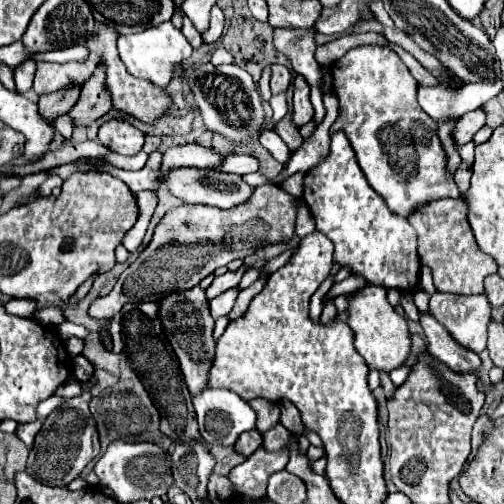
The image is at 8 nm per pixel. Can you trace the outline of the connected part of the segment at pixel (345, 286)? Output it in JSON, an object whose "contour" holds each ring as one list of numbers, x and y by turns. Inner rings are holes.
{"contour":[[348,276,346,280,342,280,342,282,334,284,334,286,328,290,328,294,324,296,324,304,326,304,328,300,334,300,334,298,336,298,336,296,340,296,340,294,350,294,350,292,354,292,354,290,356,290,356,288,360,288,360,286,364,286,364,280,362,280,362,278]]}

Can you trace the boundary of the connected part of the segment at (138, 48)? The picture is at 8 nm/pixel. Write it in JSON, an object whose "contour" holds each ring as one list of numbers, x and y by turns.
{"contour":[[171,21,163,22,156,28,152,28,152,32,148,30,148,32,140,32,140,34,132,34,132,36,120,36,118,50,120,50,120,58,122,58,124,66,128,68,128,72,132,76,146,78,160,88,168,86,168,82,174,78,174,70,178,66,182,66,184,60,190,58,190,54,192,54,192,46,184,38,184,34,174,28]]}

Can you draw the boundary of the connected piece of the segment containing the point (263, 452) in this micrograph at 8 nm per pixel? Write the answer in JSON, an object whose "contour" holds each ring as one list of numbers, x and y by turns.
{"contour":[[260,446,252,456,248,456,242,464,238,464,232,474,232,492,236,500,250,500,256,502,266,496,266,486,270,474,284,470,288,464,288,450,268,452,264,446]]}

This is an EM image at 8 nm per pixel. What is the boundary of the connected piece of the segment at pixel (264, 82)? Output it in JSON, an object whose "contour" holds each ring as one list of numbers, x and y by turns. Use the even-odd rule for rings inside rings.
{"contour":[[267,66,259,80,259,92,263,100,270,100,272,93,270,90,271,68]]}

